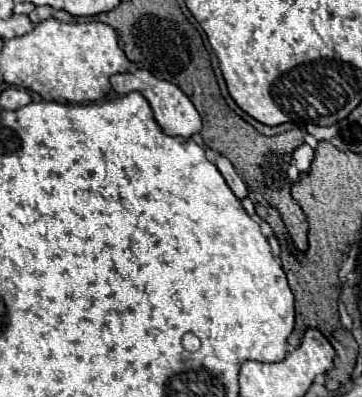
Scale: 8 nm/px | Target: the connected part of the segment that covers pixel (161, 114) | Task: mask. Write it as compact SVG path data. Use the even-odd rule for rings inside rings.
M134 71L134 73L120 73L120 75L112 75L110 77L110 83L112 83L112 89L120 95L126 95L126 93L132 93L132 91L138 91L146 97L146 101L150 103L152 111L154 111L154 119L156 123L160 125L160 129L166 133L166 135L178 135L178 137L192 137L196 133L202 131L202 119L196 111L196 107L192 105L192 101L186 97L186 93L174 85L174 83L168 83L168 81L162 81L162 79L156 79L152 73L148 71Z

